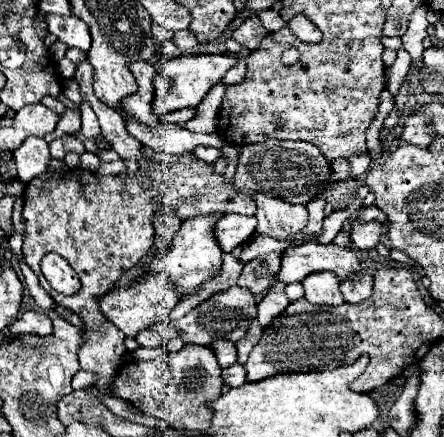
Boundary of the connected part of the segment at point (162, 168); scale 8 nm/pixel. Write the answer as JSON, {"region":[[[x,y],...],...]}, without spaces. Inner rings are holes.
{"region":[[[142,146],[142,154],[148,162],[140,162],[140,170],[126,178],[98,176],[80,168],[70,168],[66,176],[44,172],[32,178],[24,188],[24,260],[38,276],[46,292],[64,308],[72,310],[84,320],[84,344],[78,350],[80,368],[98,374],[96,388],[102,394],[108,392],[112,376],[116,376],[122,356],[118,350],[126,350],[124,332],[104,320],[98,300],[112,290],[112,286],[130,272],[152,248],[154,240],[154,216],[156,204],[164,202],[182,222],[212,214],[212,212],[238,212],[246,216],[256,214],[256,204],[248,194],[234,188],[222,174],[214,172],[212,164],[198,160],[196,156],[166,156]],[[46,252],[56,252],[76,270],[80,278],[80,290],[72,296],[58,294],[46,282],[40,272],[40,260]]]}

